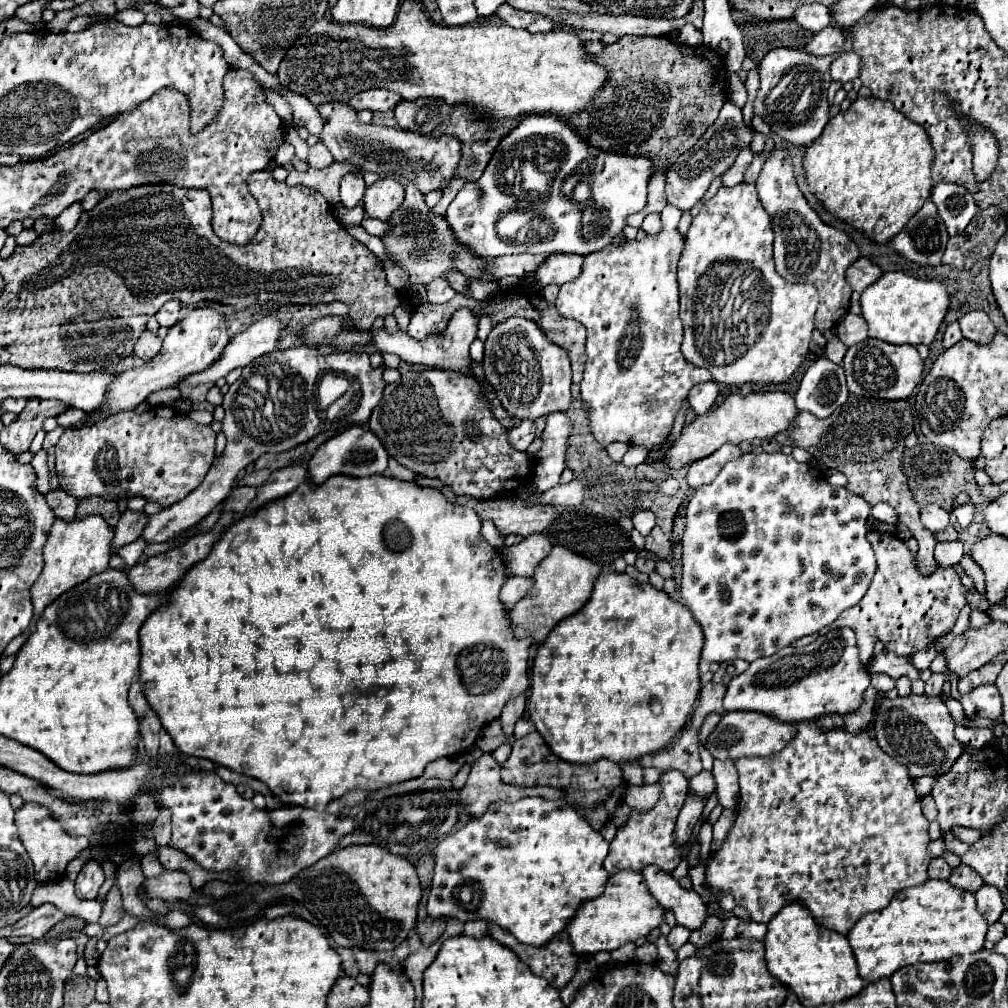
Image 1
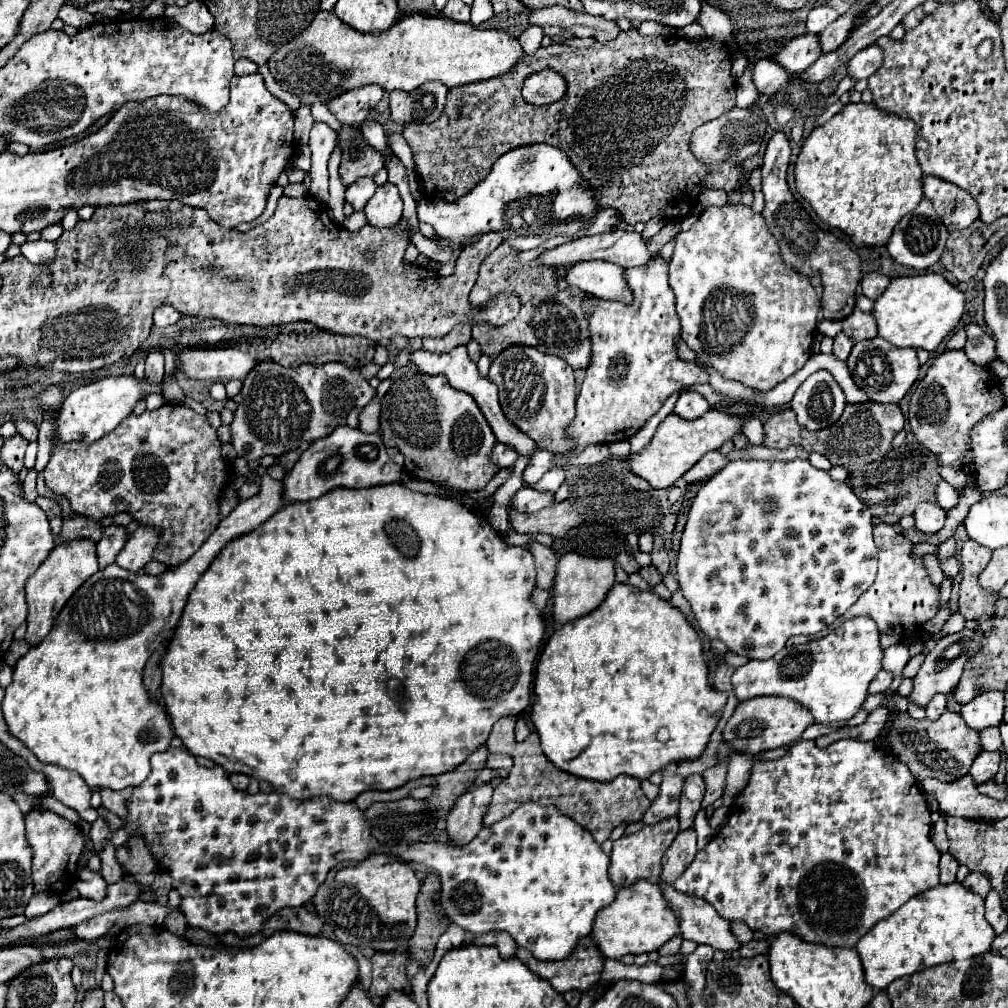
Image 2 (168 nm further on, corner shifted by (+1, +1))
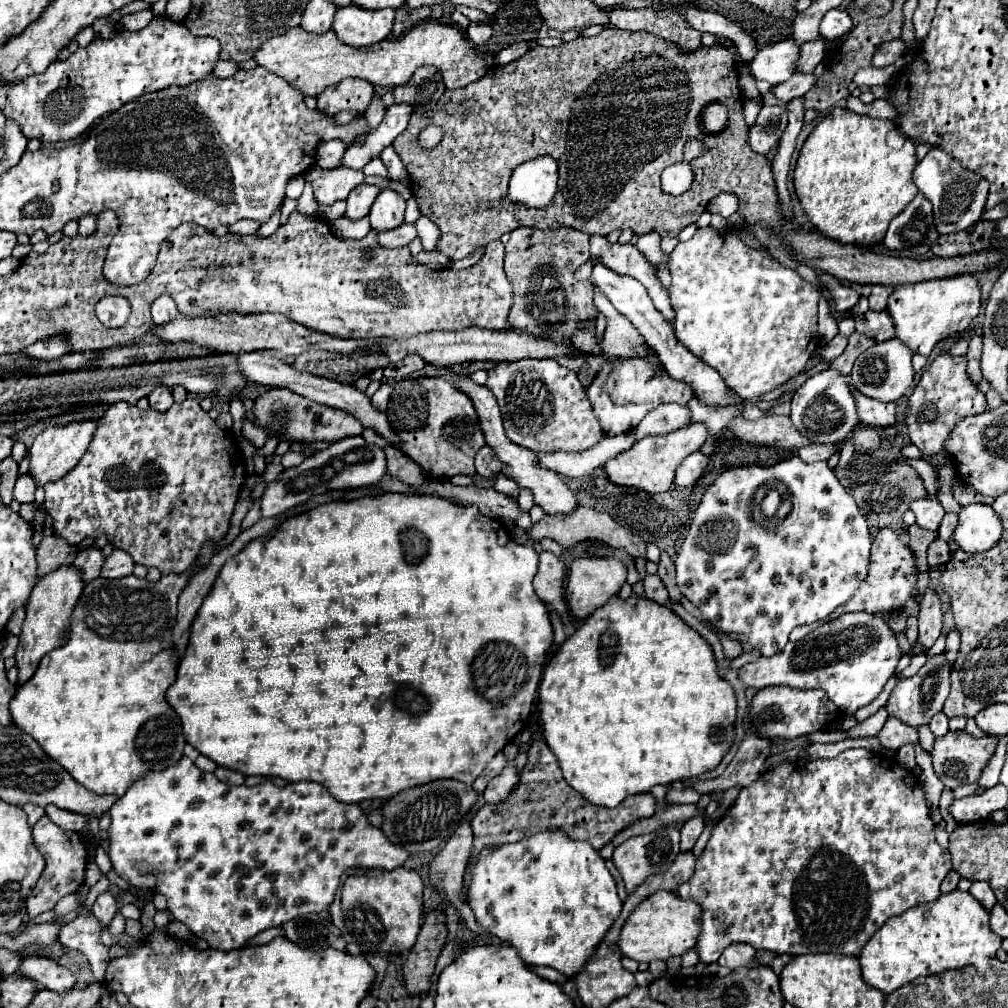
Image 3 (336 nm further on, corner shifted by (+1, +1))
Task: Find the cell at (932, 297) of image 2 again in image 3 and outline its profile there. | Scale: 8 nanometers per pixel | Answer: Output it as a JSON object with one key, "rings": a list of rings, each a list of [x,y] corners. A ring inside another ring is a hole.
{"rings":[[[951,276],[897,286],[889,296],[889,314],[895,322],[897,338],[921,356],[929,356],[933,346],[957,332],[963,332],[981,308],[981,286],[973,276]]]}

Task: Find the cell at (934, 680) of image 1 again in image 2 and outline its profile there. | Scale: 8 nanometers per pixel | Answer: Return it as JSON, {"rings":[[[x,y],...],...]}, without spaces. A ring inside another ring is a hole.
{"rings":[[[935,694],[935,696],[929,700],[929,704],[925,706],[927,716],[931,716],[931,720],[937,720],[937,718],[945,712],[945,702],[947,702],[947,698],[945,698],[943,694]]]}

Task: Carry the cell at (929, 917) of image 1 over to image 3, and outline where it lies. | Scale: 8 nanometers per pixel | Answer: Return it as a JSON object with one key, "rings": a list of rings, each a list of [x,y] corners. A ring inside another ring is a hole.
{"rings":[[[953,890],[931,904],[923,904],[923,908],[913,908],[903,916],[887,920],[867,942],[859,962],[863,980],[889,994],[919,976],[933,976],[975,964],[981,958],[993,958],[999,948],[1001,938],[989,928],[989,912],[969,892]]]}

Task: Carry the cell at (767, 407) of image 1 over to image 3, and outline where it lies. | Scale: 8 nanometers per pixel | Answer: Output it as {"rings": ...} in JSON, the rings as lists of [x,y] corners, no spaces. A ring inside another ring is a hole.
{"rings":[[[689,424],[683,426],[681,430],[663,434],[663,436],[647,436],[639,442],[635,442],[629,450],[621,452],[619,456],[607,460],[603,464],[605,476],[609,482],[617,484],[617,486],[627,486],[627,488],[637,488],[643,492],[667,492],[673,486],[673,478],[675,478],[675,468],[679,466],[679,462],[683,462],[685,456],[689,456],[691,452],[699,450],[701,444],[707,438],[707,428],[703,424]]]}

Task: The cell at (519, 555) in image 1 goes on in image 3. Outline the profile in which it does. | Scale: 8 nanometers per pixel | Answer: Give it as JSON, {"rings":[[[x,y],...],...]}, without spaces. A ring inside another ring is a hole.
{"rings":[[[541,552],[539,556],[539,572],[533,580],[537,596],[549,604],[563,620],[563,624],[571,624],[571,614],[565,604],[563,596],[563,580],[567,574],[567,566],[553,554],[553,552]]]}

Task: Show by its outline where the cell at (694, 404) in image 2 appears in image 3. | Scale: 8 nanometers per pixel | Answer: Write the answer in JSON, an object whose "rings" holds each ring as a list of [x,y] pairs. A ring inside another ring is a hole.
{"rings":[[[663,404],[655,410],[651,410],[635,428],[635,438],[641,440],[645,436],[659,436],[669,434],[673,430],[679,430],[689,424],[689,408],[681,404]]]}

